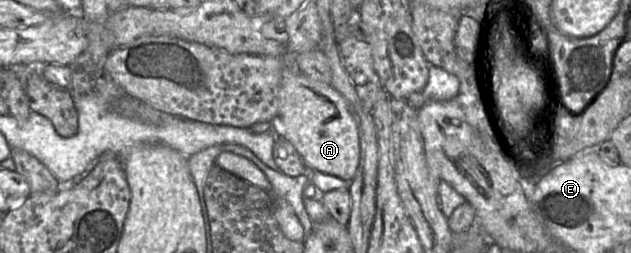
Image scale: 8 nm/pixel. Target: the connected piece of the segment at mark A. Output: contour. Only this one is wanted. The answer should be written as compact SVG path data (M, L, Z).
M282 66L280 100L277 113L271 120L272 131L277 137L291 142L304 161L308 171L320 171L350 181L360 161L360 138L351 105L332 86L312 79L302 73Z

